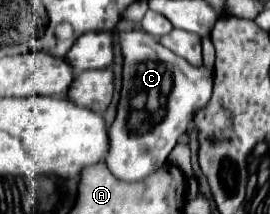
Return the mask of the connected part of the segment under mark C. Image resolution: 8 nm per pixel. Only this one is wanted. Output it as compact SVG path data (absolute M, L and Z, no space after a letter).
M123 31L119 33L119 43L125 57L123 89L117 119L109 127L111 151L105 163L117 179L137 183L167 161L167 155L187 131L195 113L207 105L211 99L213 71L209 67L189 65L145 31Z

